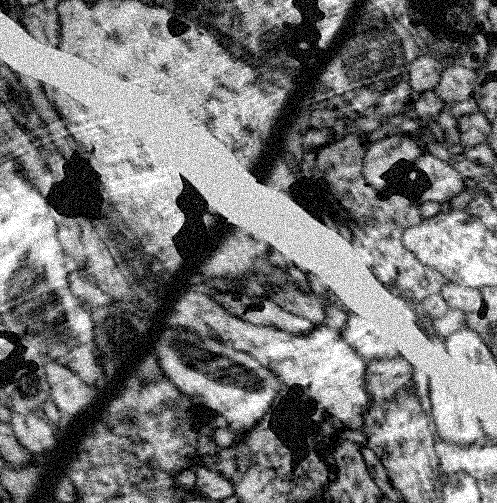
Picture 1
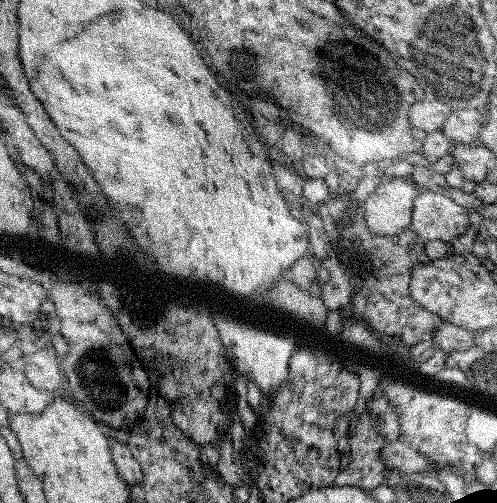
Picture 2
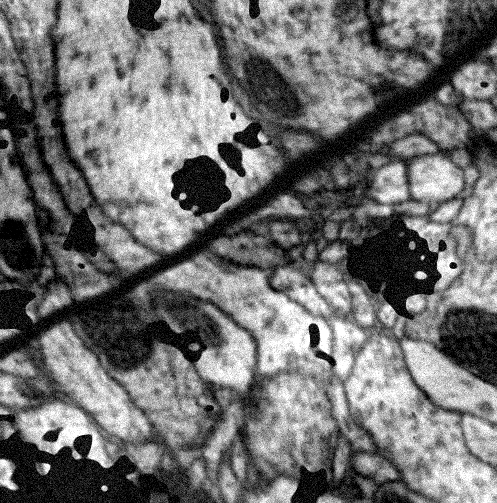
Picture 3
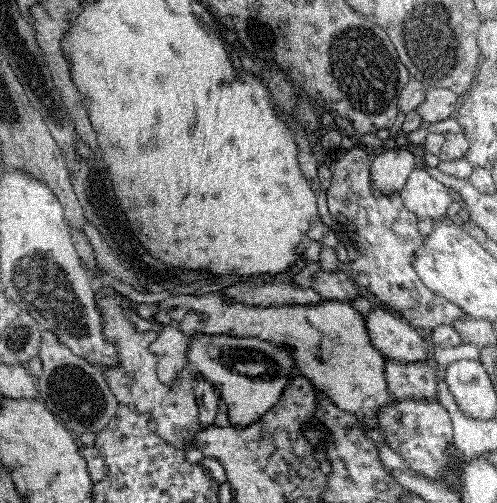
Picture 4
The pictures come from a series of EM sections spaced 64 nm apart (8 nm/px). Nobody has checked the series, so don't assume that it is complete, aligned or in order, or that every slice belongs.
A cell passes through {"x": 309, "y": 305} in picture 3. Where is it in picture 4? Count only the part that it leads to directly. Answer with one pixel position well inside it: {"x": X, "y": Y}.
{"x": 266, "y": 294}

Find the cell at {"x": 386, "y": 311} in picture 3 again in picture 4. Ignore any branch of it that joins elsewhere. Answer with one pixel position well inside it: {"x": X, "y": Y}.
{"x": 444, "y": 337}

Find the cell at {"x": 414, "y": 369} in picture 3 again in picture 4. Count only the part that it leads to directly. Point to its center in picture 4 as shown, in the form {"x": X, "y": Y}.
{"x": 469, "y": 383}

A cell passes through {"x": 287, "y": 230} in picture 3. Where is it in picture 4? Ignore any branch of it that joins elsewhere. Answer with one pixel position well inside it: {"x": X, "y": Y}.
{"x": 319, "y": 229}

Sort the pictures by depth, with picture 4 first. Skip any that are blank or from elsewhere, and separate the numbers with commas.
4, 1, 2, 3

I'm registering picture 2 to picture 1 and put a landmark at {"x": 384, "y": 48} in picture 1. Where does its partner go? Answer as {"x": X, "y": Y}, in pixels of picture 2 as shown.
{"x": 377, "y": 89}

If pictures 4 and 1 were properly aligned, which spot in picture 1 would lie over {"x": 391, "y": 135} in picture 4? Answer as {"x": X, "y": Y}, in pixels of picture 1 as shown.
{"x": 399, "y": 115}

